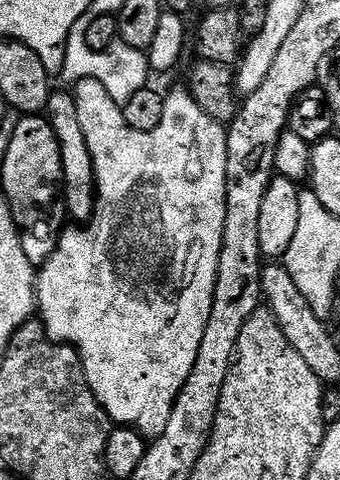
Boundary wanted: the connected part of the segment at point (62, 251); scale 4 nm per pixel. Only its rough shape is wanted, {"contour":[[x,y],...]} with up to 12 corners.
{"contour":[[70,93],[92,216],[34,274],[113,423],[151,440],[198,356],[225,127]]}

